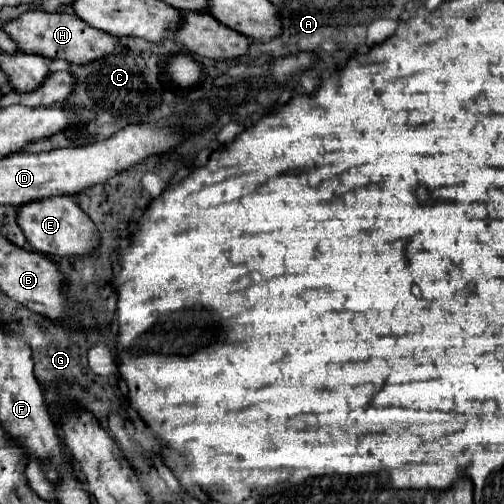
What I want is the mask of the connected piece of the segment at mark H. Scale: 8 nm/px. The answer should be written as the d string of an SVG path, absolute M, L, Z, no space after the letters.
M27 11L19 19L9 21L3 27L3 31L9 33L11 37L15 37L15 41L17 41L17 45L21 45L23 53L43 55L47 59L63 59L63 61L75 63L75 65L87 65L87 63L103 59L105 55L111 55L111 53L125 55L125 47L119 43L117 37L103 33L103 31L87 25L77 15L69 15L69 13Z

